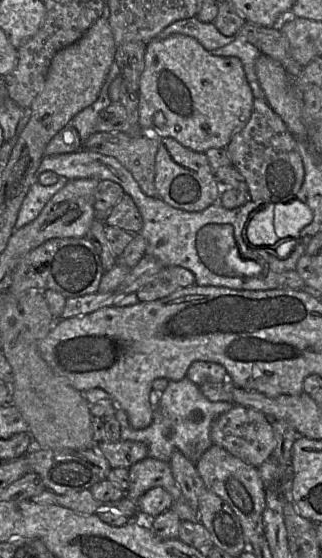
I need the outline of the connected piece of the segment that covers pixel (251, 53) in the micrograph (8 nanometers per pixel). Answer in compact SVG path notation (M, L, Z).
M234 36L234 40L231 43L210 51L210 54L213 56L235 56L239 58L254 98L259 100L265 99L264 92L260 87L255 73L255 63L261 52L253 44Z

